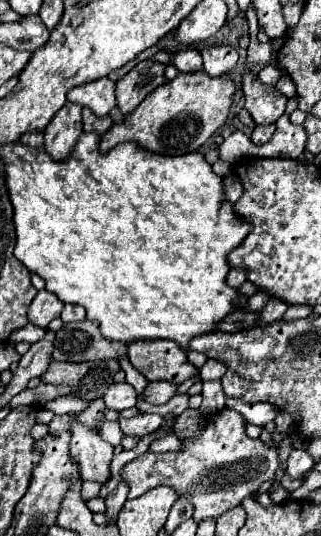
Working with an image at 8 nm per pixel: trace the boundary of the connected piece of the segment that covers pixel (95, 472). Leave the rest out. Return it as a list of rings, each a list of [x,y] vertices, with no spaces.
[[[71,421],[69,441],[71,461],[77,463],[83,479],[105,483],[109,477],[109,463],[113,457],[113,445],[101,439],[101,435],[81,421]]]

